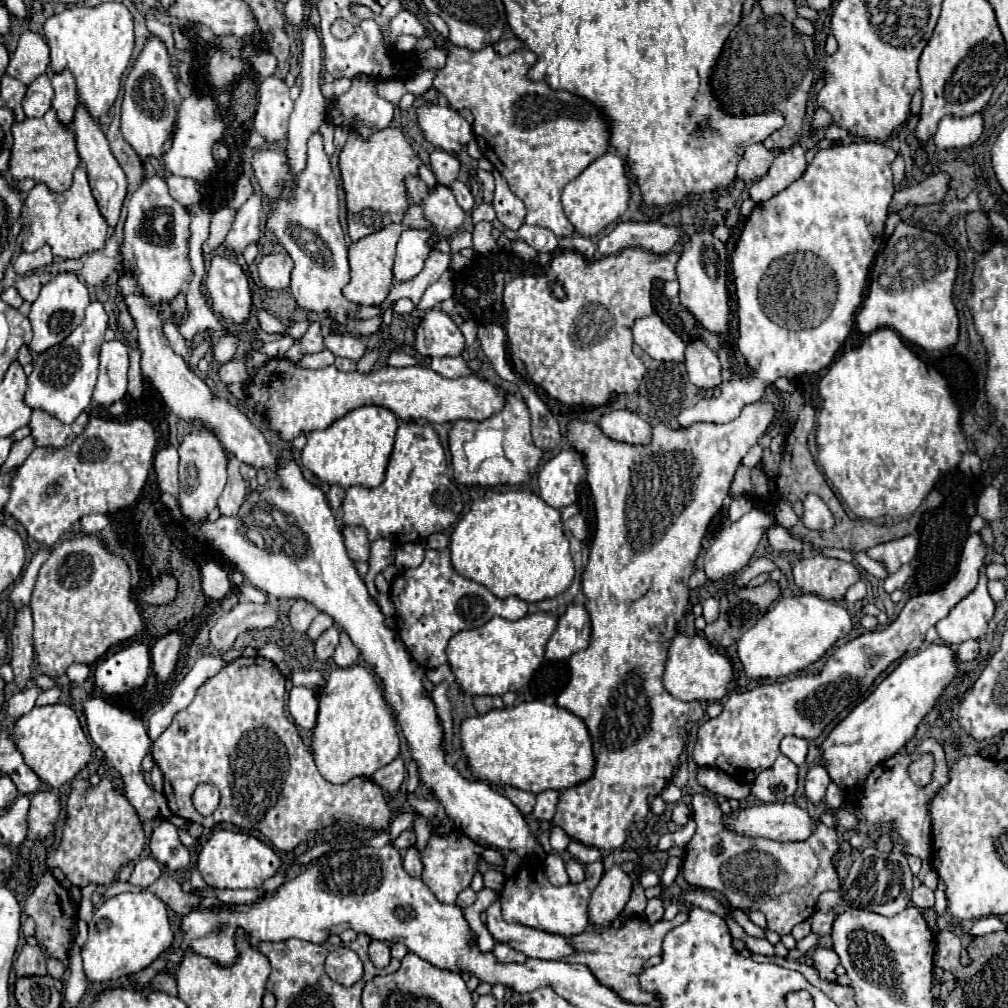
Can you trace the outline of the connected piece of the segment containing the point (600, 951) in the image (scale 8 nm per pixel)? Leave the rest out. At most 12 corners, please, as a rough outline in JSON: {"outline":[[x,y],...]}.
{"outline":[[628,919],[620,929],[584,931],[568,939],[562,961],[586,965],[628,1003],[650,1005],[638,975],[664,935],[684,923],[648,925]]}

